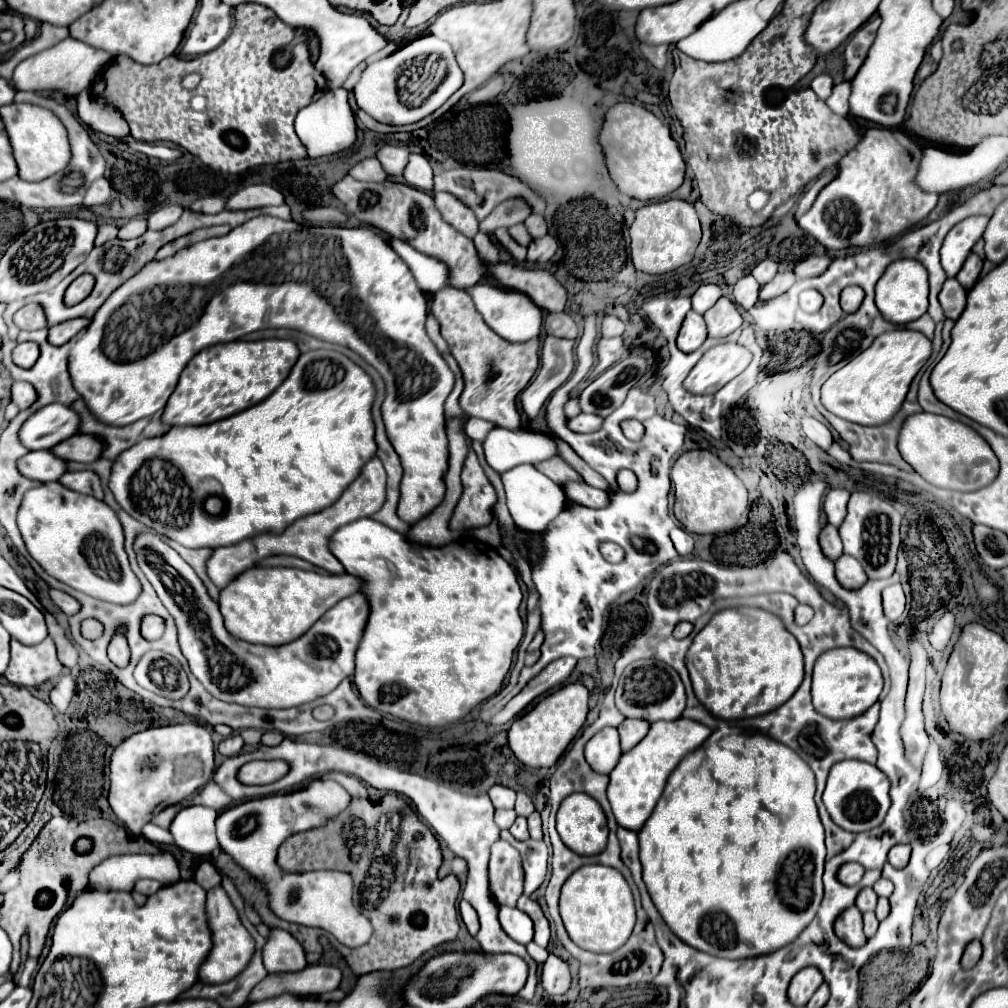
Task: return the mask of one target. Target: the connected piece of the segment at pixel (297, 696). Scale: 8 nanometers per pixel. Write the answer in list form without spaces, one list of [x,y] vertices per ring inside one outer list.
[[[154,532],[138,534],[134,540],[134,552],[136,552],[138,566],[142,568],[142,572],[154,586],[162,604],[168,608],[168,612],[176,620],[180,648],[190,664],[190,672],[202,682],[202,686],[214,698],[220,698],[220,700],[232,702],[232,704],[242,704],[242,706],[258,706],[258,708],[294,708],[294,706],[312,702],[312,700],[332,692],[344,678],[354,674],[354,654],[358,650],[360,638],[364,634],[364,628],[366,628],[366,622],[370,616],[370,604],[362,592],[356,592],[356,594],[340,600],[298,640],[284,644],[284,646],[276,646],[276,648],[258,646],[258,644],[248,644],[248,642],[236,640],[234,636],[230,636],[224,630],[218,604],[208,596],[208,592],[206,592],[204,584],[200,582],[200,578],[196,576],[196,572],[158,534],[154,534]]]

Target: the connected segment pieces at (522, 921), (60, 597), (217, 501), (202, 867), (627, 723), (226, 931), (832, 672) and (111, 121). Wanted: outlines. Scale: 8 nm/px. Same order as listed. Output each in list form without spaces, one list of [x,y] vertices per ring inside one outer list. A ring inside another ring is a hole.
[[[502,906],[500,908],[500,924],[504,928],[504,932],[516,940],[518,944],[528,944],[532,940],[534,928],[532,928],[532,920],[528,914],[524,914],[518,908],[508,908]]]
[[[50,590],[50,598],[52,598],[52,602],[54,602],[64,614],[68,614],[68,616],[72,616],[72,614],[76,614],[76,612],[80,610],[80,604],[78,604],[70,594],[66,594],[66,592]]]
[[[211,496],[204,502],[204,508],[209,514],[219,516],[225,510],[225,503],[221,498]]]
[[[200,862],[198,870],[196,870],[196,882],[200,882],[200,886],[208,892],[210,888],[218,886],[218,870],[212,868],[212,864],[208,862]]]
[[[626,718],[626,720],[618,726],[622,752],[632,750],[632,748],[648,734],[648,728],[650,728],[650,724],[644,722],[644,720],[630,720],[630,718]]]
[[[222,886],[216,890],[210,890],[206,896],[206,916],[208,916],[208,926],[212,932],[212,950],[208,952],[204,964],[198,970],[198,978],[202,982],[228,982],[228,978],[234,978],[244,970],[248,960],[254,954],[254,940],[248,934],[248,930],[242,926],[238,912],[234,910],[228,894],[224,892]]]
[[[836,648],[824,652],[812,674],[812,704],[818,714],[832,720],[846,720],[864,714],[882,692],[882,674],[878,664],[864,652],[852,648]]]
[[[88,90],[78,98],[78,118],[96,132],[104,132],[116,138],[130,134],[124,118],[104,100],[92,98]]]

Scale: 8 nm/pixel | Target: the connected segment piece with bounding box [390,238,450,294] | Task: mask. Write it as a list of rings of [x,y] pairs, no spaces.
[[[390,238],[390,246],[402,256],[402,260],[408,264],[410,272],[414,274],[414,280],[418,288],[426,294],[434,294],[438,290],[444,290],[450,286],[450,270],[444,262],[418,252],[404,240]]]

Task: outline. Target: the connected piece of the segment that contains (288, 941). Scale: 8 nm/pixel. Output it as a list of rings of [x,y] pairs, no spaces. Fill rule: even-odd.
[[[270,928],[270,934],[262,948],[262,960],[270,974],[297,972],[304,968],[304,964],[308,964],[302,946],[282,928]]]

